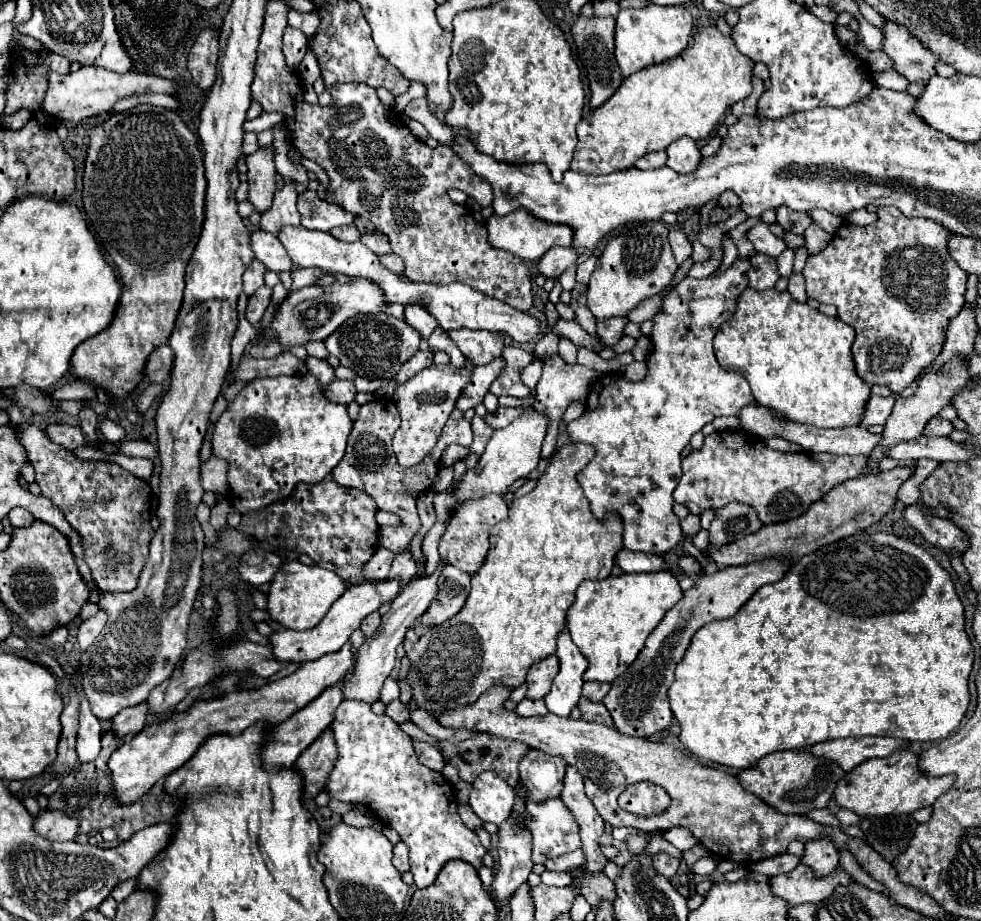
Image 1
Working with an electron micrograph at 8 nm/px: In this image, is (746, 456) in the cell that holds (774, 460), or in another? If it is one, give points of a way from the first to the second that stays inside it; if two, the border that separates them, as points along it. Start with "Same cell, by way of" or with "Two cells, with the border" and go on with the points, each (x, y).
Same cell, by way of (759, 472)

